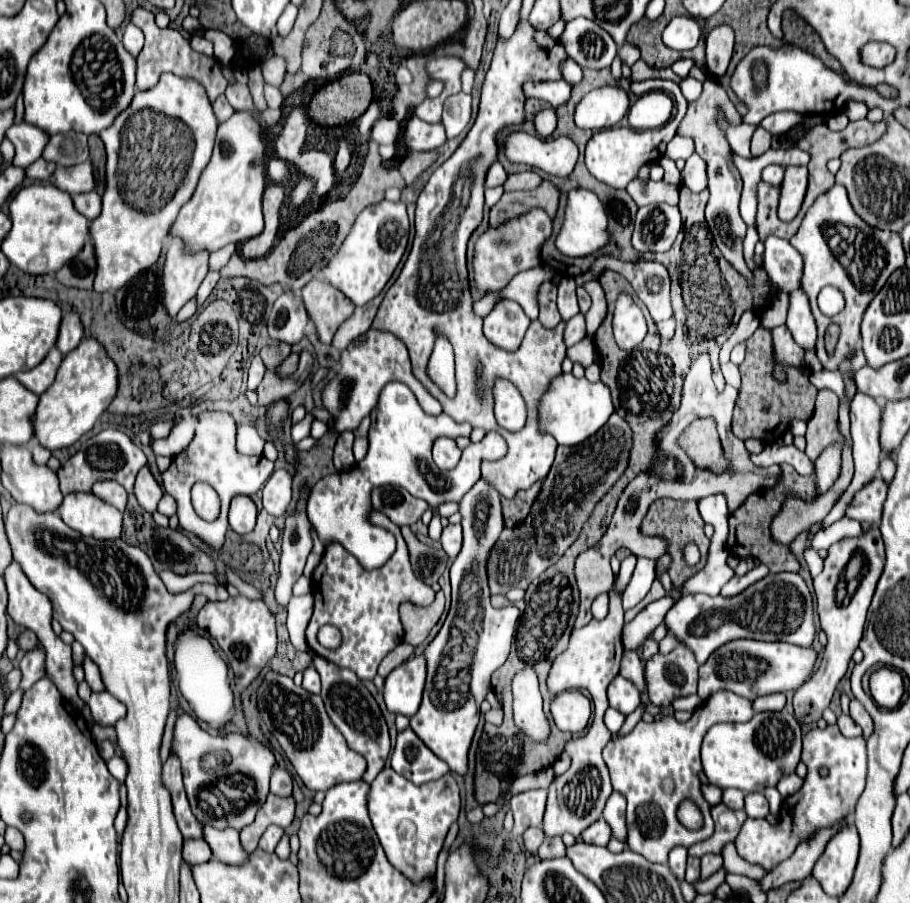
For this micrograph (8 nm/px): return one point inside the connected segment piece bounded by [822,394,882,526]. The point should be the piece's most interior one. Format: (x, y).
(865, 415)

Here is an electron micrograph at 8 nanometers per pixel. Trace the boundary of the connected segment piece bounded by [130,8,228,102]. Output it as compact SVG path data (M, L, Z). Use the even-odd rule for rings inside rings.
M136 8L130 14L130 22L136 24L144 32L144 36L146 36L146 44L144 44L140 56L136 58L136 86L138 86L138 90L152 88L158 82L158 78L160 78L162 72L172 72L172 74L190 76L190 78L196 78L198 82L202 82L202 86L208 92L210 102L214 102L220 94L224 94L228 80L222 74L220 62L216 58L210 58L210 56L204 56L204 54L196 52L190 46L190 40L180 30L174 30L174 28L160 30L154 24L154 14L148 12L148 10L144 10L144 8Z

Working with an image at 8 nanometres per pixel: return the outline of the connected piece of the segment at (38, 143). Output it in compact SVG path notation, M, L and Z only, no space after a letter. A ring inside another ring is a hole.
M26 122L14 124L8 128L6 138L16 146L16 156L14 156L14 166L28 168L32 162L36 162L42 156L42 150L46 148L46 142L50 136L42 134L42 130L36 130L36 126L30 126ZM24 152L24 154L18 154Z

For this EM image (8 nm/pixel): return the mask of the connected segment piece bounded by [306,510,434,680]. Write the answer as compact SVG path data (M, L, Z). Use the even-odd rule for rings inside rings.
M372 510L368 520L370 524L386 528L396 536L398 542L396 552L384 566L376 570L364 570L360 562L350 552L346 552L342 544L330 542L324 550L318 568L312 574L312 594L316 602L314 602L314 616L306 630L308 646L318 656L334 662L340 668L350 668L352 672L356 672L360 680L372 680L376 676L382 658L404 640L404 628L398 616L400 604L410 602L416 606L430 606L434 602L434 590L424 582L416 580L410 568L408 548L400 534L400 528L390 518L382 516L382 512L378 510ZM326 624L336 626L342 632L342 644L336 650L324 648L316 638L318 630Z

